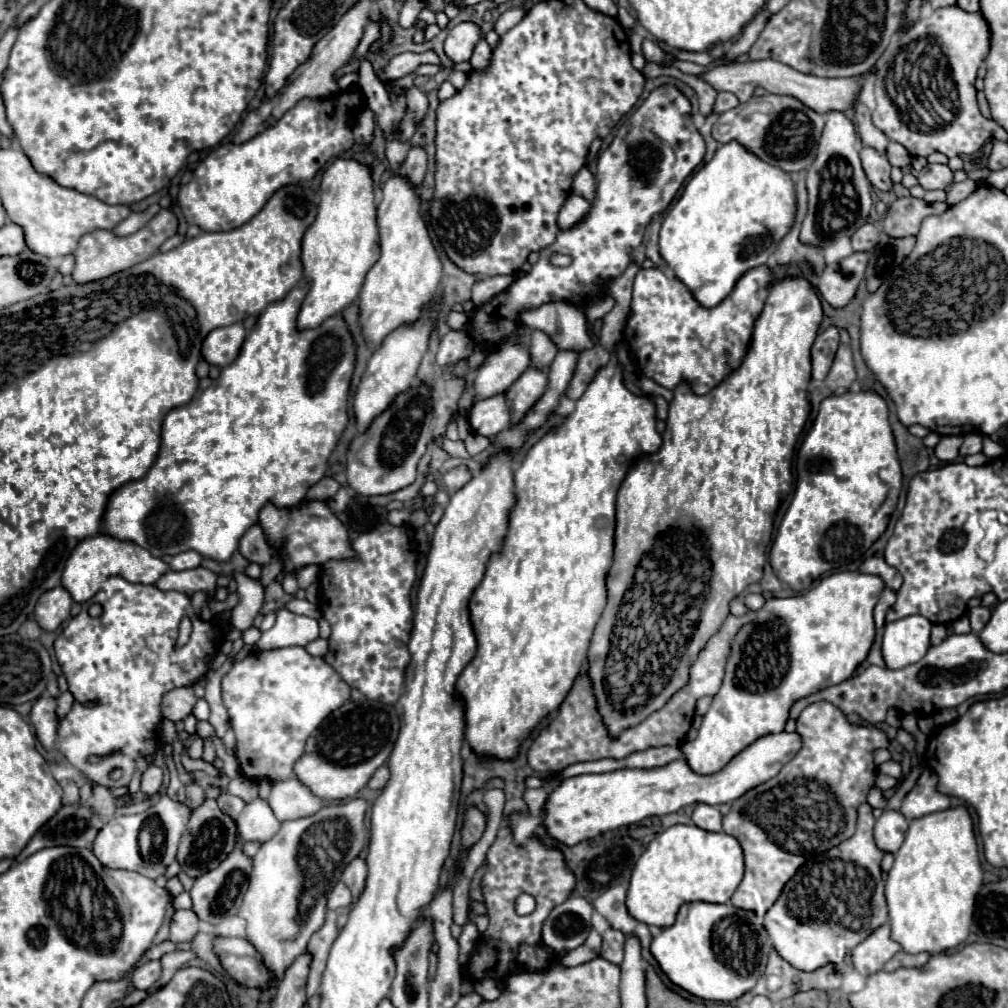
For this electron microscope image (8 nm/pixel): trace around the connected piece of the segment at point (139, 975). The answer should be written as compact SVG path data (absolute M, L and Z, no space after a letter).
M145 961L133 969L131 983L137 989L149 989L161 977L161 963L159 961Z

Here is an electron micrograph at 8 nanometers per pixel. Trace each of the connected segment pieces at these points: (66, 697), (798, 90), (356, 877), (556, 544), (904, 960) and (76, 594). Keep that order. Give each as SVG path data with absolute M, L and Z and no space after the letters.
M65 691L65 693L61 693L59 695L59 707L57 707L57 711L59 711L59 719L61 717L65 717L69 711L71 711L71 705L73 705L73 695L69 693L69 691Z
M771 59L745 61L745 63L731 61L727 65L713 67L713 69L705 71L705 73L701 73L699 77L703 81L707 81L717 91L731 91L731 93L735 93L741 103L751 99L753 87L763 87L769 93L795 95L799 101L803 101L807 107L811 107L813 111L819 111L819 113L847 109L853 103L855 93L859 91L859 87L865 81L865 77L859 77L859 79L823 79L823 77L815 77L815 75L805 75L805 73L799 73L799 71L787 67L787 65L779 63L779 61L771 61Z
M355 857L343 871L341 875L341 881L349 887L349 891L353 893L353 899L357 899L363 891L363 883L365 883L365 877L367 877L367 865L365 865L365 859L363 857Z
M615 345L609 363L605 367L597 369L595 377L587 385L587 391L575 401L575 411L569 413L559 427L555 427L549 433L545 433L527 451L521 467L513 475L513 479L515 479L515 497L517 499L515 499L515 505L513 505L513 509L509 513L509 527L507 527L507 535L505 535L503 547L501 547L499 553L493 553L489 557L485 577L479 583L479 591L475 589L475 593L471 597L471 603L469 603L471 623L473 623L475 637L477 637L477 655L461 671L459 681L457 681L457 695L463 697L465 703L467 703L467 741L469 741L469 745L471 745L471 749L475 753L493 755L493 757L499 757L499 759L513 759L513 757L517 757L519 743L539 725L539 721L543 717L547 717L549 713L557 711L559 703L565 699L567 691L571 689L573 679L577 677L577 673L583 667L593 629L595 629L595 625L599 621L599 615L601 615L601 611L605 607L605 599L607 599L605 577L607 577L609 567L613 563L615 495L617 495L617 489L619 489L623 477L627 475L627 471L631 469L631 465L635 463L635 459L639 459L639 455L647 455L647 451L657 451L659 443L661 443L661 435L655 429L655 403L651 401L649 395L635 395L635 393L631 393L625 387L623 371L621 371L621 367L617 363L617 354L618 345Z
M903 951L895 953L893 959L885 965L885 971L895 971L895 969L901 969L901 967L923 967L927 961L929 961L931 955L927 953L919 953L919 955L907 955Z
M95 535L95 537L85 539L71 551L71 555L66 561L65 571L62 572L63 577L60 578L61 587L67 589L69 595L73 597L73 601L77 601L77 603L89 601L103 587L103 583L113 575L119 575L129 583L153 585L169 569L169 565L165 565L165 561L155 559L147 549L143 549L131 541L119 541L109 535Z

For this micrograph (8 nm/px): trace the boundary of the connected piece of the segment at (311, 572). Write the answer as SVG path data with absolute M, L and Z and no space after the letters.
M305 565L305 567L301 567L301 569L295 573L295 577L297 577L299 587L301 587L301 589L307 589L311 583L315 583L315 581L319 579L319 567L317 567L317 565Z

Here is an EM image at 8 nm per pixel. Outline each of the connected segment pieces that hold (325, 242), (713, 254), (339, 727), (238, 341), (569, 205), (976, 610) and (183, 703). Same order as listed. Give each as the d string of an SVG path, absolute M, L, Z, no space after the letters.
M337 159L325 169L323 181L321 181L319 213L313 225L305 231L303 243L301 243L303 279L309 283L309 291L297 315L299 331L319 327L329 317L343 313L357 299L367 271L375 265L375 259L379 259L379 231L375 231L375 201L373 199L375 199L373 179L367 167L359 165L353 159Z
M725 143L707 165L691 175L679 201L669 209L659 231L659 253L673 275L685 287L693 287L691 295L699 305L715 307L733 291L743 273L769 261L779 241L791 229L793 217L795 187L791 177L785 171L779 171L779 167L771 167L761 159L755 159L755 155L743 151L739 143Z
M361 699L357 703L347 701L311 733L305 753L297 759L293 773L319 799L351 799L367 785L375 769L387 761L397 733L399 717L393 705L375 703L369 699Z
M239 323L227 325L227 327L217 327L203 341L203 357L211 365L227 367L229 363L233 363L237 359L243 339L245 339L245 329Z
M569 195L567 201L563 203L561 211L559 211L559 217L557 217L557 223L559 223L559 229L569 229L571 225L575 225L577 221L581 221L587 211L589 211L589 203L579 197L579 195Z
M977 605L977 607L971 607L967 615L969 615L969 621L971 621L973 631L979 633L979 631L985 627L985 623L989 621L989 617L991 617L991 609Z
M179 687L179 689L171 689L161 703L161 715L171 719L171 721L179 721L185 719L195 705L197 697L193 695L193 687Z

